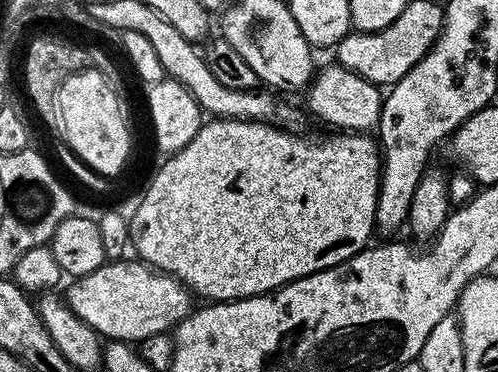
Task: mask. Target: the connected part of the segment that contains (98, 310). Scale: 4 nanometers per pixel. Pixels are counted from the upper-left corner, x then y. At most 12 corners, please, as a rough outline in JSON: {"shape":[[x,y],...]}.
{"shape":[[138,259],[76,277],[68,307],[138,343],[193,312],[186,285]]}

